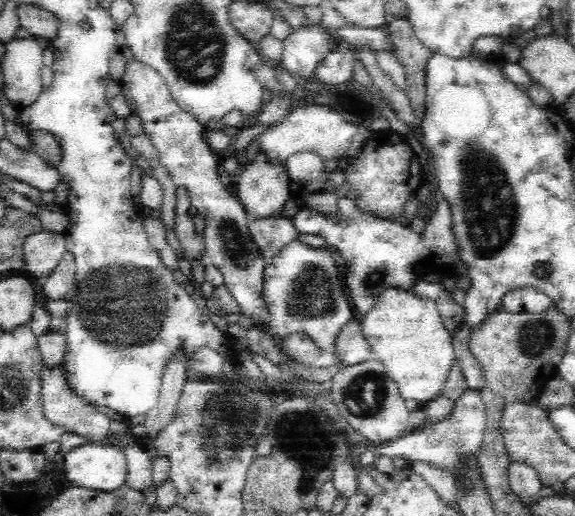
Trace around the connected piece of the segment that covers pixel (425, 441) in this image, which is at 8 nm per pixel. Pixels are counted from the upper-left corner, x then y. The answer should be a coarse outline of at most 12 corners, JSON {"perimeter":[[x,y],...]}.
{"perimeter":[[466,390],[440,422],[378,448],[384,458],[424,462],[458,492],[486,492],[488,416]]}

